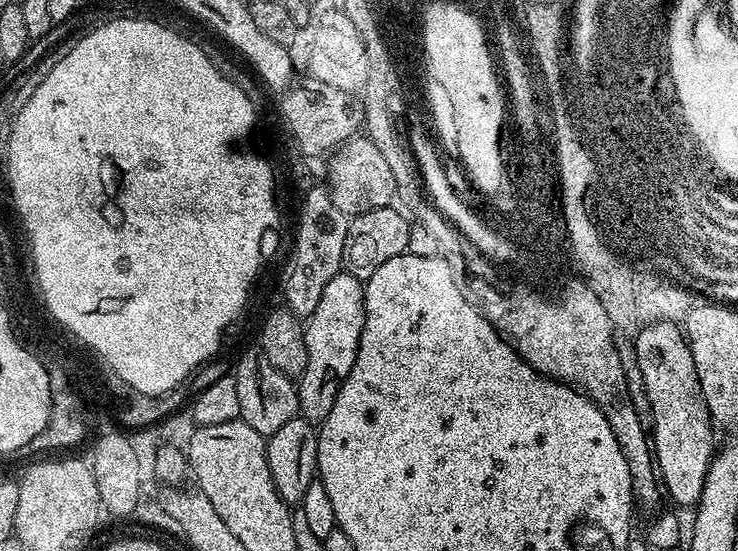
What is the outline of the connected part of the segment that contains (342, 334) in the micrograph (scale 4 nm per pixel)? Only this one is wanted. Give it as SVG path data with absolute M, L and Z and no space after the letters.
M343 270L322 289L322 298L314 314L306 318L304 341L306 342L306 370L298 378L300 394L299 415L314 426L323 424L334 406L334 398L358 354L358 346L364 329L364 284L358 277Z

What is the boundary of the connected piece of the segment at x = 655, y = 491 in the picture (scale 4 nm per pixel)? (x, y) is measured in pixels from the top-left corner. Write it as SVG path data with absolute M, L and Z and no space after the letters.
M576 283L559 305L546 305L541 300L527 299L523 303L524 316L504 316L498 320L498 331L511 344L512 349L523 360L542 376L549 380L559 380L562 384L571 384L589 396L604 412L604 417L610 422L610 430L614 430L614 438L618 438L618 446L622 446L622 454L626 458L626 466L630 466L632 479L632 495L635 503L644 508L652 508L662 500L662 488L658 483L658 469L654 463L654 449L650 443L650 432L640 421L636 413L636 404L632 401L634 392L626 388L621 379L622 368L626 365L625 358L620 357L618 340L609 339L609 323L604 311L597 304L596 297L588 288Z

